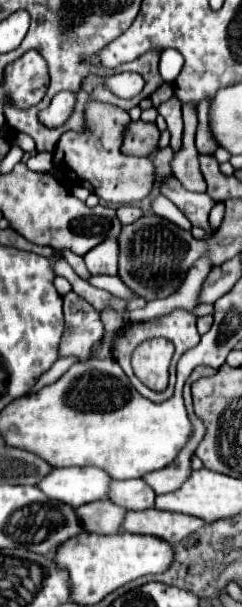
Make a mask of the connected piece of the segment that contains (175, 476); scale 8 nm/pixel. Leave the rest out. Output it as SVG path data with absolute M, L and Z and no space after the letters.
M196 367L190 375L190 379L186 381L186 387L184 387L184 401L186 401L186 411L188 411L188 419L192 423L192 437L190 437L190 443L186 443L186 447L182 447L182 451L178 453L178 459L174 459L174 463L162 467L162 471L152 471L150 475L144 475L142 479L154 489L156 495L160 493L170 493L170 491L176 491L190 475L192 467L190 467L190 457L194 455L200 439L204 437L204 425L202 421L194 415L194 409L192 409L192 395L190 395L190 385L200 379L200 377L208 377L208 375L214 375L216 371L212 367Z

